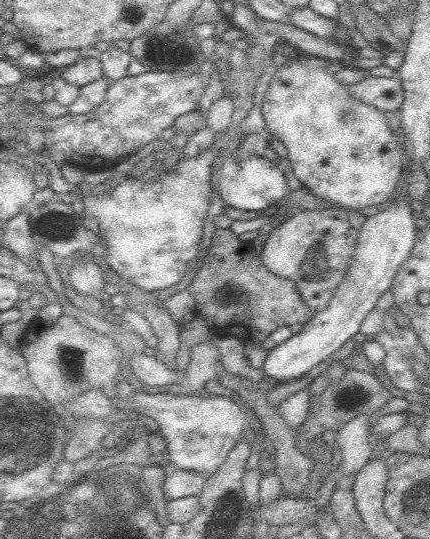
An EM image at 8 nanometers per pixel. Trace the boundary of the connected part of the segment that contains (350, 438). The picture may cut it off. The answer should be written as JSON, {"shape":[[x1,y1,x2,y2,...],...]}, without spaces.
{"shape":[[367,414,365,417,353,418,337,429,336,445,339,445,342,456,338,468,341,477,354,477,375,454,369,444,369,417,371,415]]}

